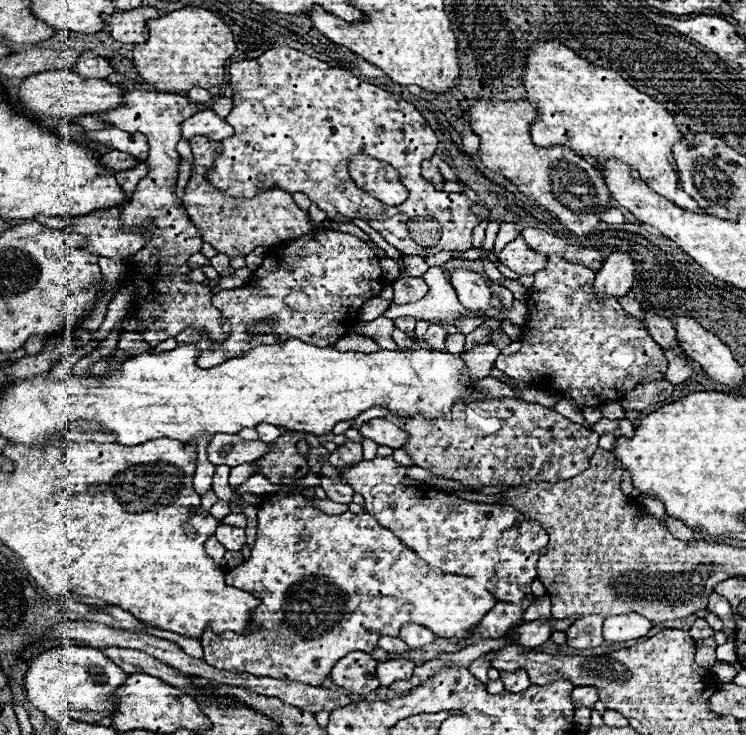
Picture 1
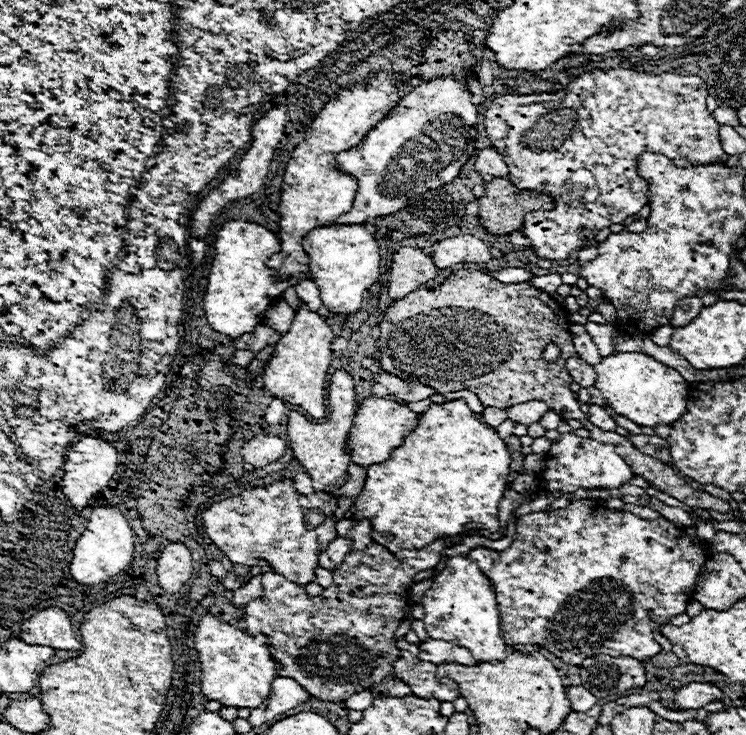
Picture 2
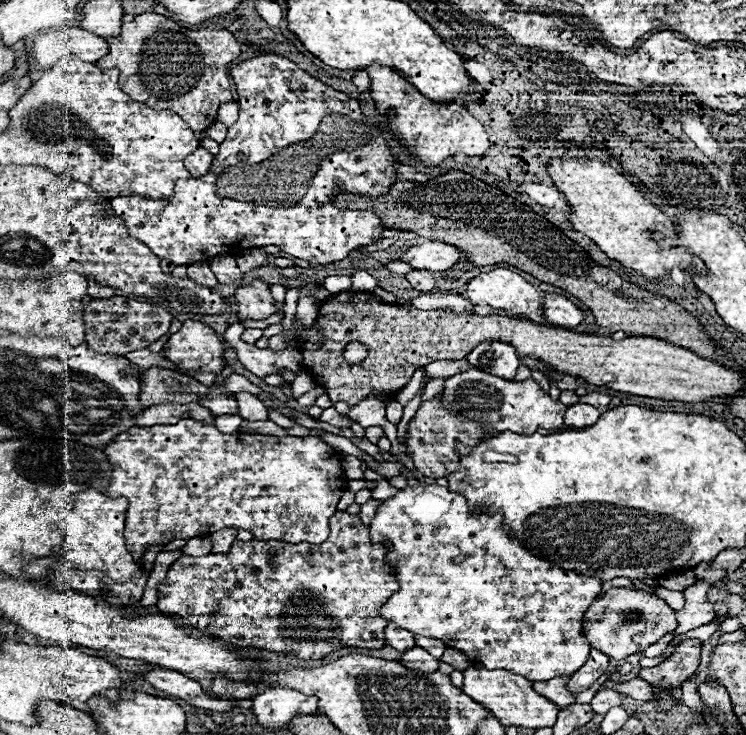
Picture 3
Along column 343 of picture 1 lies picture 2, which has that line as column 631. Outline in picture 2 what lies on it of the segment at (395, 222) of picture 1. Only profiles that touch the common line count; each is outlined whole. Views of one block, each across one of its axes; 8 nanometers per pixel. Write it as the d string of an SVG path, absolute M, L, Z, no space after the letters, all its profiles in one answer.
M596 68L592 72L580 74L564 90L558 90L558 92L550 92L550 94L548 92L542 92L542 94L506 94L506 96L496 98L484 114L484 118L486 118L484 128L488 132L488 138L492 140L492 146L502 154L504 162L510 168L508 178L518 188L530 188L530 190L536 190L536 192L546 192L548 196L554 198L554 208L552 210L534 210L534 212L524 216L524 224L522 224L520 232L528 240L532 240L532 252L540 260L564 260L572 252L580 250L580 242L594 240L598 230L608 228L612 224L622 224L628 216L634 216L636 212L640 212L648 204L648 183L638 175L638 170L636 170L638 168L636 158L640 156L640 152L656 152L656 154L662 154L666 158L686 158L686 160L694 162L696 166L710 164L712 160L720 158L724 154L724 150L722 150L720 136L718 136L718 122L714 122L714 118L706 110L706 96L708 96L708 90L706 90L702 78L698 78L698 76L680 76L680 74L672 74L672 72L646 74L646 72L636 72L636 70L630 70L630 68L614 68L614 70Z

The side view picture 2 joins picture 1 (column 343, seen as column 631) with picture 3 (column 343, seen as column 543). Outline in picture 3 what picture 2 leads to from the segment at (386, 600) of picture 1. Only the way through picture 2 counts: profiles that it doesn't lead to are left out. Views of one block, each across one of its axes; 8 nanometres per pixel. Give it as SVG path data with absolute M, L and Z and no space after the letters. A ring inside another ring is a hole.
M336 512L332 516L332 532L320 546L290 544L278 540L236 540L228 554L180 556L158 586L158 610L188 620L190 626L204 634L222 636L240 648L260 648L270 652L286 652L304 660L318 660L344 646L378 650L384 646L386 620L380 618L380 606L398 590L396 578L384 562L382 544L372 544L368 528L360 516ZM216 612L214 624L210 616ZM308 630L308 632L306 632Z

